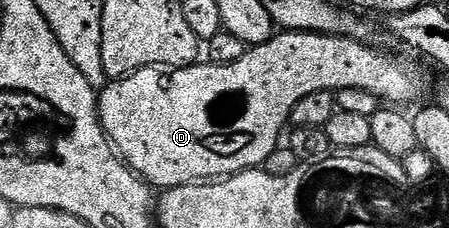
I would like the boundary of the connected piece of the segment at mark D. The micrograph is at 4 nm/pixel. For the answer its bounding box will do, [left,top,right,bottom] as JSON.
[97,31,425,190]

